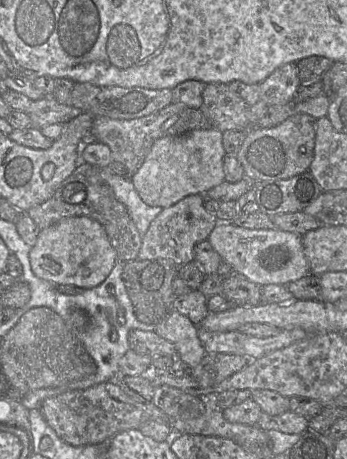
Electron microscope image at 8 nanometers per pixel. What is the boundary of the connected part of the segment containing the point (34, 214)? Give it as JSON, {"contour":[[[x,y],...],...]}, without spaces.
{"contour":[[[80,163],[73,173],[62,182],[55,194],[27,211],[28,216],[42,230],[63,218],[87,216],[98,221],[104,228],[110,243],[117,252],[121,262],[138,259],[142,237],[130,218],[126,207],[117,200],[112,188],[102,177],[102,169]]]}

